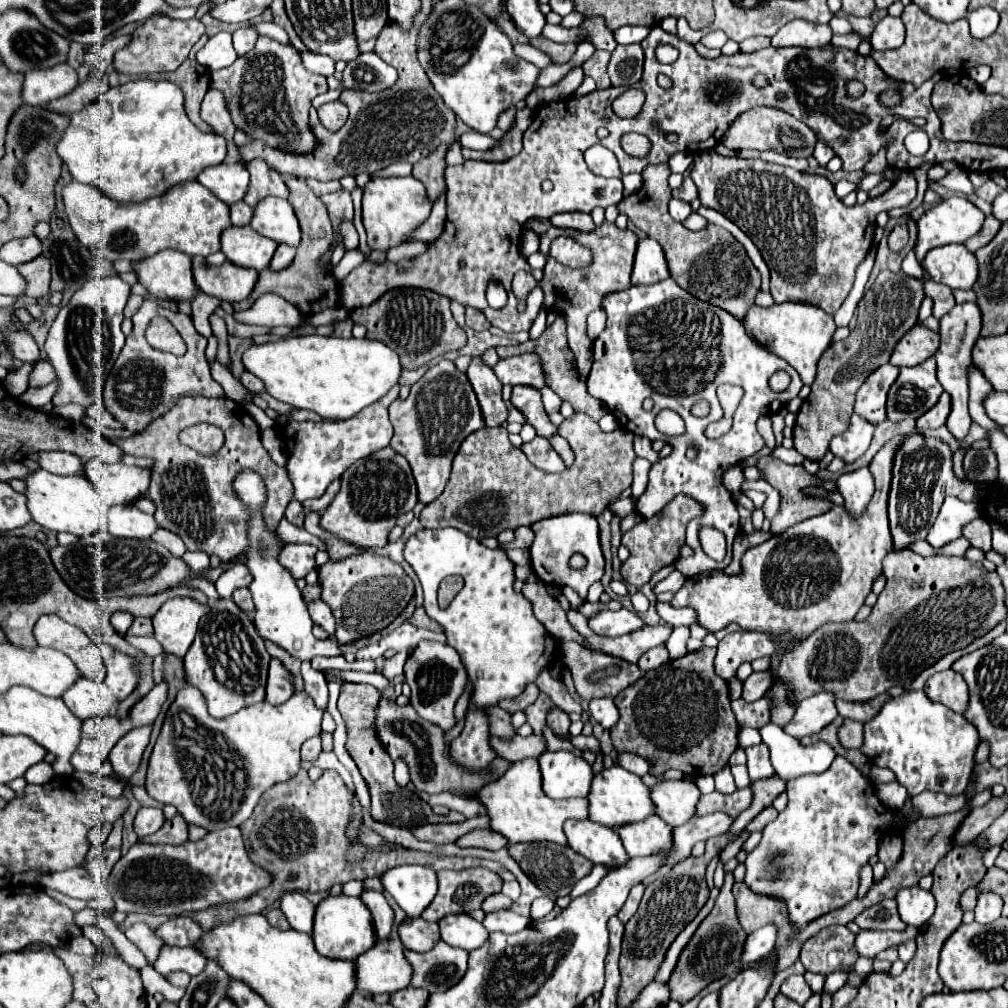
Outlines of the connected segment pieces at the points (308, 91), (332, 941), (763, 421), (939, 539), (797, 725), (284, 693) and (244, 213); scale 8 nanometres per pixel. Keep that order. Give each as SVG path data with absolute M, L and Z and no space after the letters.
M258 37L252 51L238 57L230 67L214 71L210 85L214 89L224 91L226 105L234 125L240 127L248 137L262 139L266 145L272 145L276 149L288 149L292 153L310 153L312 149L316 149L316 137L312 137L312 129L308 125L308 109L310 109L310 99L328 91L328 85L326 85L326 77L310 73L302 65L298 49L290 45L282 45L270 37Z
M328 895L314 909L314 929L312 929L314 947L320 955L330 959L348 959L354 961L360 953L368 951L376 943L376 933L372 925L372 917L368 907L360 901L360 897L348 895Z
M760 417L760 419L758 419L758 433L764 437L764 441L766 441L766 445L768 445L768 447L776 447L770 417Z
M946 497L926 541L932 547L942 547L962 537L962 527L980 515L984 515L982 503L964 503L958 497Z
M822 691L806 697L804 701L800 701L800 705L796 705L796 713L790 723L784 725L784 731L800 741L806 735L820 733L836 715L838 713L834 705L834 695Z
M278 659L270 661L270 671L268 671L268 683L266 683L266 701L270 705L280 705L292 697L292 681L288 671Z
M238 201L238 203L230 205L230 221L232 221L232 225L238 225L238 227L248 225L250 219L252 219L252 207L248 203Z

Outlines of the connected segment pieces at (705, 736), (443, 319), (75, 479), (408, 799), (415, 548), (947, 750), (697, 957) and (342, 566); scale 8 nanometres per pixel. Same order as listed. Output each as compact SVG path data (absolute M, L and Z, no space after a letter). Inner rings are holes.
M704 647L696 653L688 653L680 659L668 661L658 669L646 671L640 681L632 683L632 687L624 689L618 695L618 711L620 721L610 731L612 743L616 751L632 751L650 761L650 775L660 777L668 769L678 769L684 775L700 777L700 775L714 775L728 765L730 755L738 747L738 721L730 709L730 695L728 683L716 675L712 661L716 649Z
M390 289L372 305L354 309L350 313L350 319L368 329L366 339L382 341L384 345L394 349L404 369L418 369L430 359L440 357L448 351L458 351L466 345L466 333L456 325L450 313L450 299L430 289Z
M36 469L24 479L24 483L26 505L32 515L32 521L36 521L38 525L56 533L60 531L74 533L78 537L106 529L108 505L100 501L98 493L92 489L92 485L88 485L88 479L84 475L54 475L44 469Z
M342 683L342 691L338 697L338 709L348 725L348 743L346 749L352 755L352 759L356 761L362 777L366 779L370 793L372 793L372 817L376 817L376 821L384 821L390 825L400 825L400 827L420 827L426 823L460 823L464 821L464 815L452 811L450 815L436 815L432 813L430 805L424 803L418 795L412 795L408 789L400 789L394 781L394 765L392 759L386 757L380 741L376 741L376 733L372 733L372 721L374 721L374 711L378 705L378 689L372 685L364 685L364 683Z
M444 527L444 529L422 529L416 535L412 535L406 543L404 555L406 561L414 567L424 587L426 613L444 627L448 645L452 645L460 653L468 677L474 683L470 705L498 705L500 699L518 697L528 683L536 681L542 669L546 669L554 659L558 659L560 655L558 641L554 641L554 637L550 637L550 633L544 631L544 625L534 617L530 601L522 593L516 593L512 589L514 563L506 557L504 551L488 549L480 545L476 539L468 537L466 533L460 533L458 529L452 527ZM448 575L464 577L464 589L454 597L450 607L440 609L436 603L436 591L440 581Z
M906 691L900 697L888 699L878 715L864 723L864 743L860 749L872 761L872 765L894 771L896 781L908 789L910 797L920 795L922 791L962 795L974 769L974 751L978 743L976 729L972 729L972 725L968 725L962 715L950 711L942 703L930 701L924 691Z
M726 873L726 881L720 889L720 895L716 899L714 909L710 915L700 923L684 951L680 953L680 959L676 963L676 969L672 977L668 979L670 987L670 999L678 1001L684 1005L690 1001L694 995L698 995L708 983L720 979L720 977L734 977L740 971L740 959L746 943L746 931L740 927L740 921L736 917L736 901L732 895L732 885L734 885L734 875Z
M374 553L326 563L318 569L318 575L322 583L321 599L336 617L336 639L342 645L388 627L414 595L414 583L406 571L392 559Z

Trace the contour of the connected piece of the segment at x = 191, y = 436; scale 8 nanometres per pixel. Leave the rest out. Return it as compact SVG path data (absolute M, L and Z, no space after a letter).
M198 423L198 425L184 429L184 433L180 433L180 441L184 441L184 445L196 449L198 453L214 455L224 445L224 433L216 425Z

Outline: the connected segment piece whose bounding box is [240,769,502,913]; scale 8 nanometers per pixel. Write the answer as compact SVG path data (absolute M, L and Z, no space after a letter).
M332 769L324 771L324 775L318 781L310 781L306 771L300 771L290 781L274 785L260 797L252 817L240 825L250 861L256 863L258 867L270 867L272 871L270 885L260 889L250 899L252 913L260 913L262 909L270 907L274 901L278 901L280 893L288 889L296 889L302 893L324 891L326 887L330 889L334 883L380 877L384 869L392 869L404 863L426 865L432 867L434 871L466 869L466 867L488 867L492 871L502 869L502 865L496 865L496 861L474 857L446 857L412 849L390 849L386 853L368 853L360 861L348 863L346 851L350 843L346 827L352 819L352 797L354 797L352 791L346 787L342 777Z

